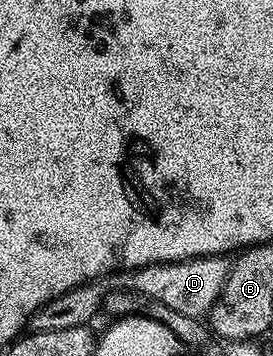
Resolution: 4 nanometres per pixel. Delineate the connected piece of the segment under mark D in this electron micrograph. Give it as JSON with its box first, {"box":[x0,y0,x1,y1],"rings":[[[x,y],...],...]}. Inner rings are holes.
{"box":[28,255,231,331],"rings":[[[205,255],[195,259],[181,259],[175,263],[153,263],[147,267],[137,267],[134,271],[114,271],[110,275],[98,275],[84,285],[76,285],[76,289],[68,289],[60,293],[60,297],[48,301],[48,305],[44,305],[33,315],[28,327],[30,331],[85,327],[94,314],[99,314],[102,298],[116,289],[148,293],[148,297],[156,297],[156,301],[169,305],[188,317],[202,317],[222,298],[230,264],[231,260],[225,255]]]}

